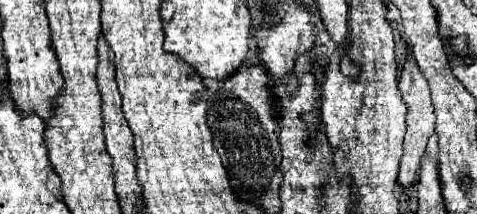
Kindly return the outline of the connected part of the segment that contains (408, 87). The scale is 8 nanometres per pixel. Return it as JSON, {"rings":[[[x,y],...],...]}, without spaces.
{"rings":[[[408,50],[406,54],[406,62],[404,62],[404,68],[402,68],[402,74],[398,78],[398,90],[400,90],[400,96],[408,108],[406,112],[406,136],[404,136],[404,154],[402,154],[402,160],[400,160],[400,172],[398,172],[398,184],[400,186],[410,186],[414,180],[416,180],[416,174],[420,170],[420,158],[426,150],[426,142],[428,138],[434,134],[434,122],[436,122],[436,116],[434,116],[434,110],[432,110],[432,102],[430,102],[430,94],[428,94],[428,82],[424,78],[424,74],[420,72],[412,52]]]}

